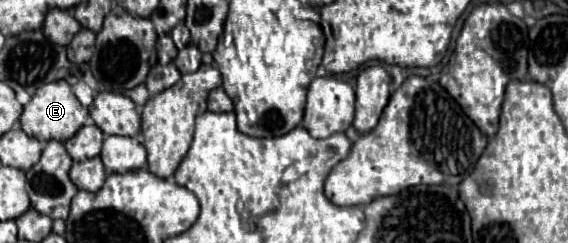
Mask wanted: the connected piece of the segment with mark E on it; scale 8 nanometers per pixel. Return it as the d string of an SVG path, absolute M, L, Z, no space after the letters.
M54 81L54 83L42 85L34 93L32 101L24 107L20 125L30 137L36 137L38 141L52 141L52 139L66 141L86 123L86 119L88 119L88 109L84 109L80 105L80 101L74 97L70 85L66 81Z

